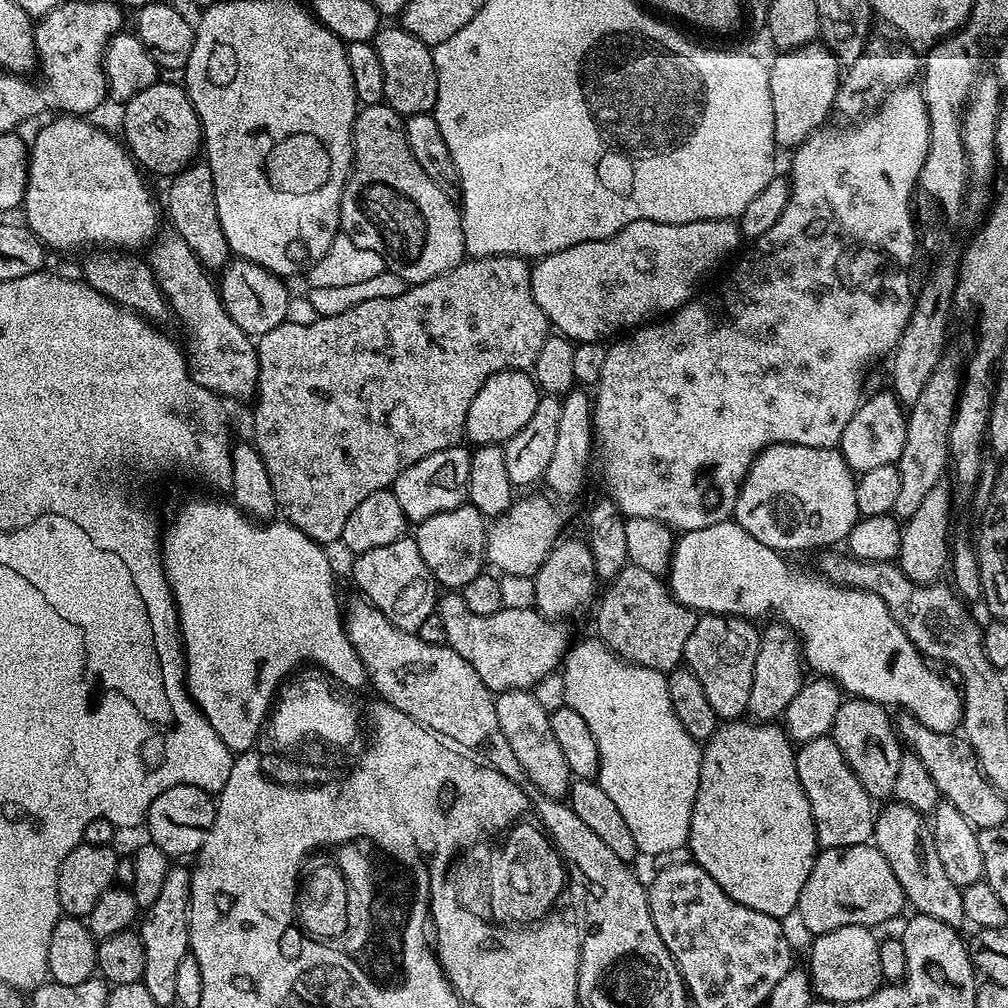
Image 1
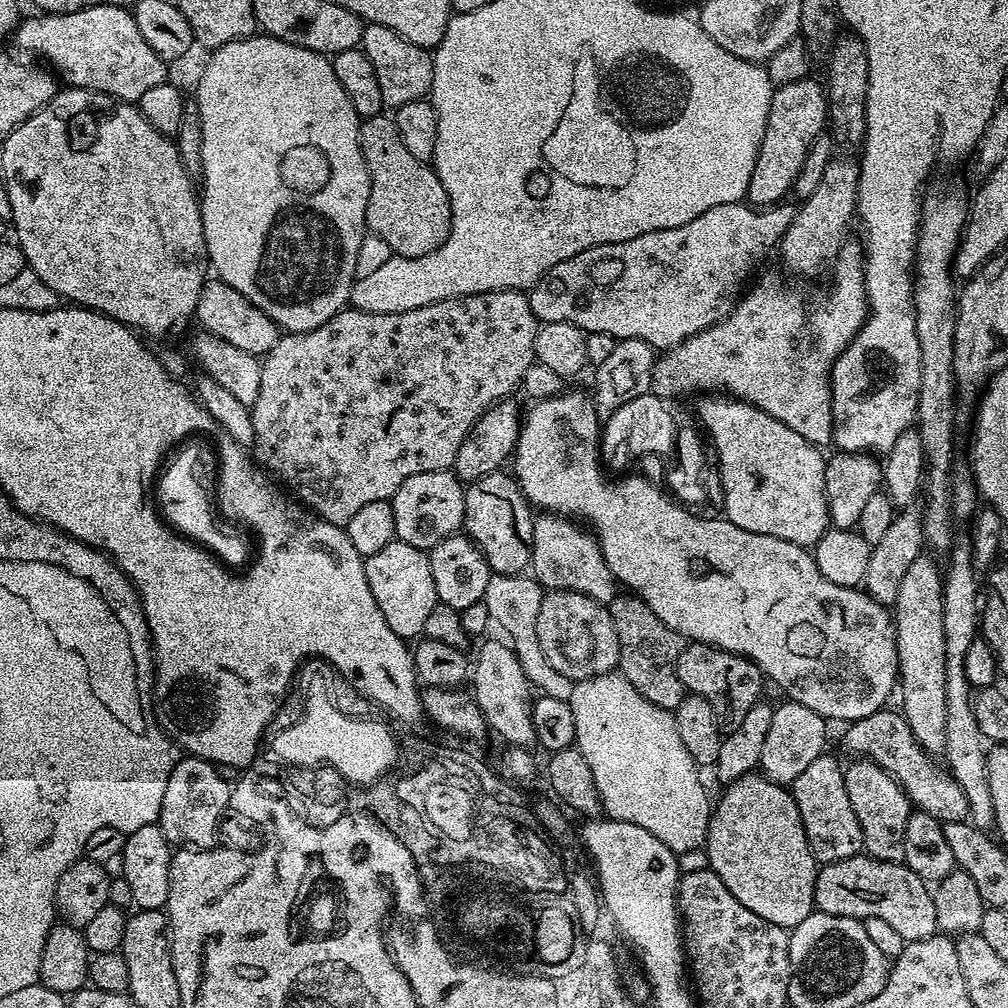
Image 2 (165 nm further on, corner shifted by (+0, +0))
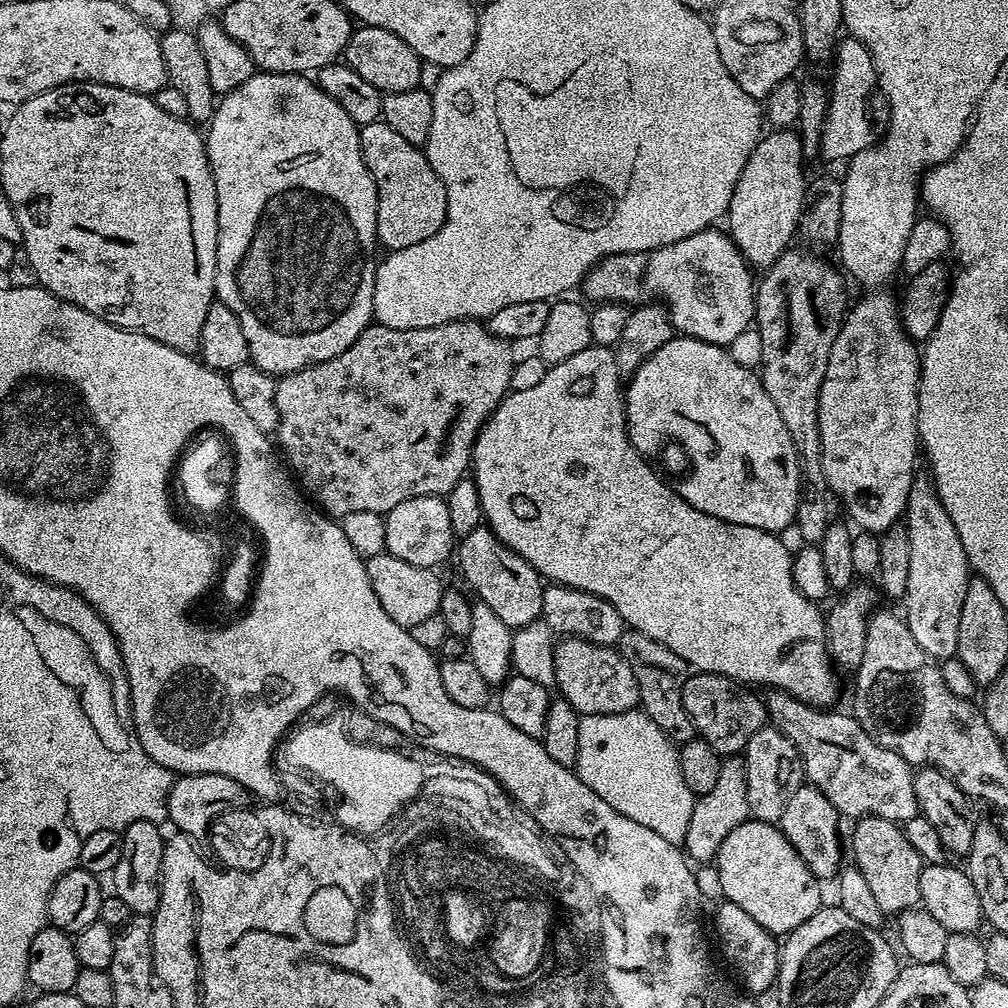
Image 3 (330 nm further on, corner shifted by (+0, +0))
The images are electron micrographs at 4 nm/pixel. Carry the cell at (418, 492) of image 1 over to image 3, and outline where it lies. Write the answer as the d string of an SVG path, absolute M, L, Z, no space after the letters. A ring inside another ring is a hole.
M423 496L410 498L406 502L398 502L394 510L386 513L384 521L386 522L386 551L394 558L402 558L402 562L410 562L410 566L436 570L451 552L453 555L454 533L450 526L447 499Z

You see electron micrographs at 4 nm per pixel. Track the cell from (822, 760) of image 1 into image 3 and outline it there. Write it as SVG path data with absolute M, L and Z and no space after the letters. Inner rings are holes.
M807 782L801 784L798 790L794 790L790 802L786 802L786 810L782 810L782 818L778 821L780 833L790 842L790 846L794 846L794 850L798 850L798 858L806 862L806 866L817 881L831 881L842 867L840 823L842 817L830 802L830 798L826 798L822 790Z

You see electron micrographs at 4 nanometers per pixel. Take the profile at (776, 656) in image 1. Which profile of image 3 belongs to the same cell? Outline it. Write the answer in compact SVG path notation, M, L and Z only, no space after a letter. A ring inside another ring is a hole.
M739 755L721 759L718 779L714 787L708 793L695 797L692 805L690 826L686 826L686 838L682 845L689 861L715 861L722 842L726 842L726 834L730 834L734 826L749 819L749 816L748 799L746 798L746 770L743 759Z

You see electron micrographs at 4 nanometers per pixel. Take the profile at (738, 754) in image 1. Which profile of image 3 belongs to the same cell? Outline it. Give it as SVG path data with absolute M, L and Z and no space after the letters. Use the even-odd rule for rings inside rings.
M749 818L734 826L718 850L714 867L718 870L718 878L722 878L724 900L742 906L758 926L777 938L783 938L802 926L806 918L822 907L821 885L776 824Z

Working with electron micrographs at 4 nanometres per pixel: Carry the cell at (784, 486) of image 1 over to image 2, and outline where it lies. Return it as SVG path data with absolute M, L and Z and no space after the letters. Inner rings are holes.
M708 394L700 404L700 420L708 427L708 436L716 447L716 460L720 463L720 488L724 491L723 515L734 526L750 530L750 534L770 534L782 542L794 542L800 548L811 549L830 527L826 506L824 466L826 456L817 445L802 434L790 430L778 418L758 410L745 400L728 394Z

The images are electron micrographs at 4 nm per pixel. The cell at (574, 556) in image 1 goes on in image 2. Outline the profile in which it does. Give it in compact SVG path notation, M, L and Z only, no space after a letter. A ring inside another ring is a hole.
M548 590L544 592L537 620L538 643L546 654L546 660L554 670L566 678L577 681L601 676L613 671L620 663L618 634L614 634L614 622L607 607L586 594L570 590Z

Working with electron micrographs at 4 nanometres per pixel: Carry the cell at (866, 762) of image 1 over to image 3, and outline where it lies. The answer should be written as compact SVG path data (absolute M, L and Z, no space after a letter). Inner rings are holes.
M861 816L852 828L852 856L854 867L870 885L870 891L882 906L885 917L892 918L920 904L920 883L924 859L910 846L903 827L895 820L877 816Z

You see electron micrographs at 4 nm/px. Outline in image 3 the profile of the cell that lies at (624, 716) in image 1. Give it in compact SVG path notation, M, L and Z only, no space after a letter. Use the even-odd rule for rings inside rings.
M643 710L619 712L618 714L590 714L581 716L578 722L578 758L574 765L574 771L602 802L612 800L610 806L618 810L618 814L628 814L626 818L636 816L634 823L638 826L648 824L648 829L654 830L654 834L661 837L668 836L666 842L680 846L686 838L686 826L690 826L690 814L694 797L690 786L686 786L686 778L682 778L680 769L680 753L677 745L669 740L662 730Z

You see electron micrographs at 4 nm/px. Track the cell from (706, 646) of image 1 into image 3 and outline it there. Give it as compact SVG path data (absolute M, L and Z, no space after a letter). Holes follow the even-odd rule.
M693 671L691 675L682 686L682 706L690 714L690 722L694 722L696 736L706 741L721 758L743 753L750 738L769 723L763 699L756 697L751 687L722 674Z

